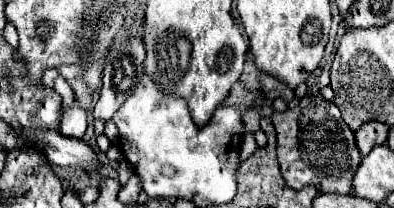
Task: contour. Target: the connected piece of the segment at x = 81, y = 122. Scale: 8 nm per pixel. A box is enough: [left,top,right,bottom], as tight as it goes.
[60,100,88,138]

